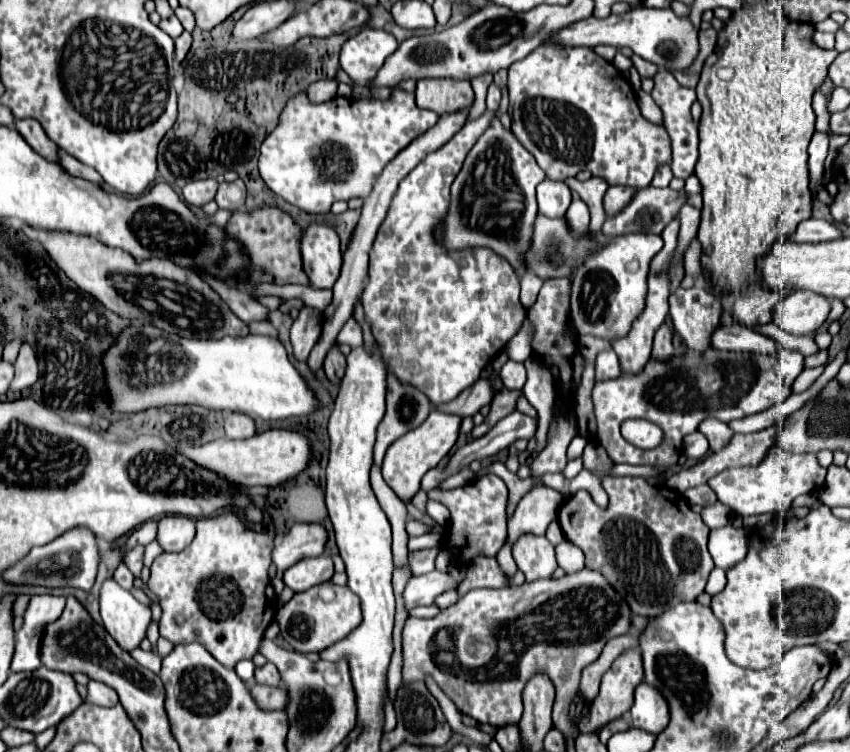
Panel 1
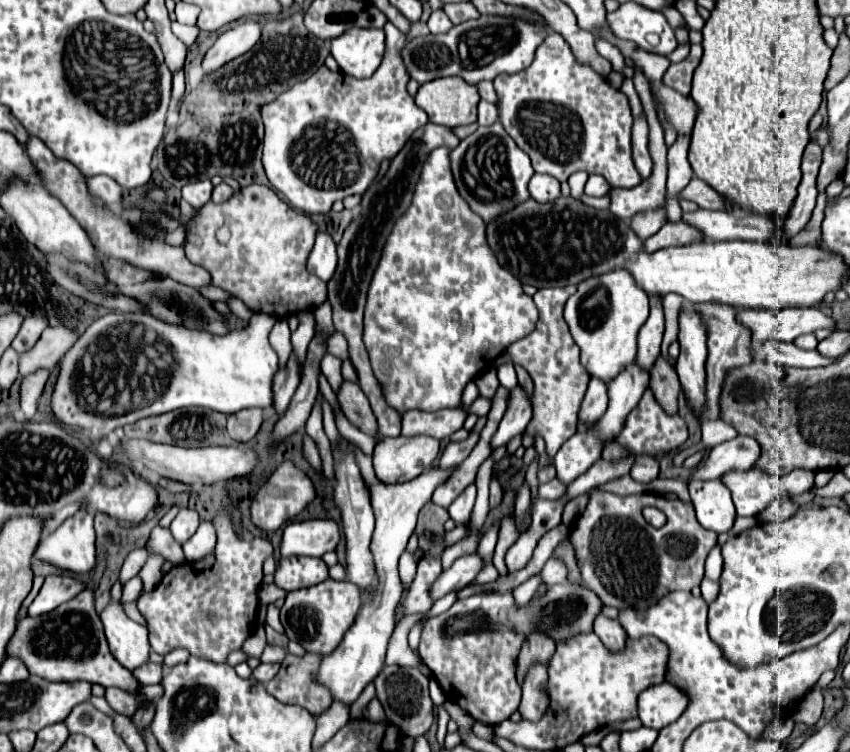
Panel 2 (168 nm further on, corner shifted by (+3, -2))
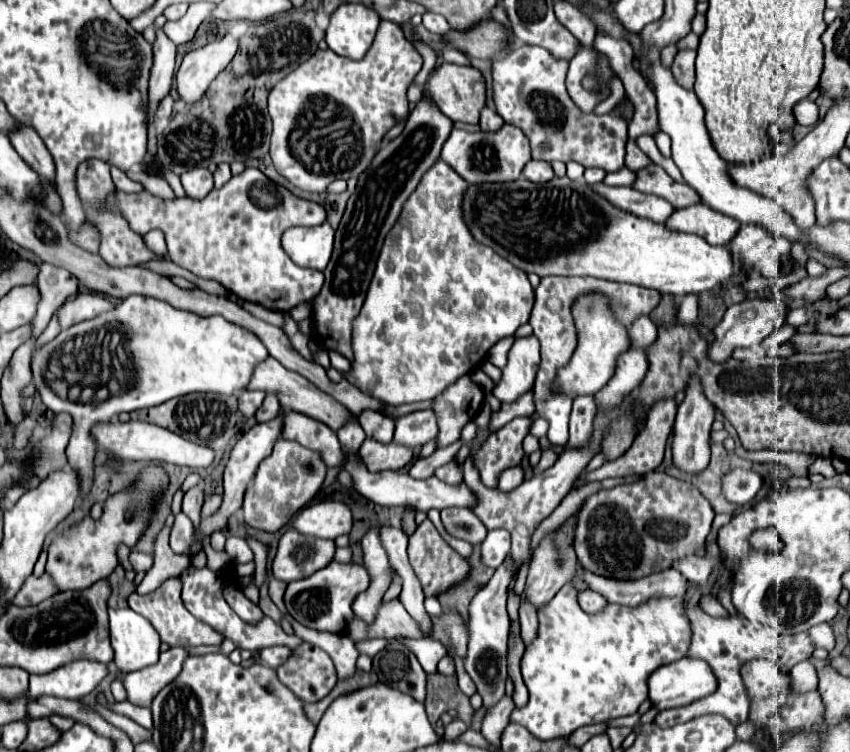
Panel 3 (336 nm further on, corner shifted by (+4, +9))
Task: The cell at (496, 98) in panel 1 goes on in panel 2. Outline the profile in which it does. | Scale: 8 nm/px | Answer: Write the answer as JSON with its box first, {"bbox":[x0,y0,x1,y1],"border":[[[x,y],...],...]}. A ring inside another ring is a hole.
{"bbox":[478,102,498,126],"border":[[[480,102],[478,104],[478,124],[480,126],[492,126],[498,120],[498,108],[490,102]]]}

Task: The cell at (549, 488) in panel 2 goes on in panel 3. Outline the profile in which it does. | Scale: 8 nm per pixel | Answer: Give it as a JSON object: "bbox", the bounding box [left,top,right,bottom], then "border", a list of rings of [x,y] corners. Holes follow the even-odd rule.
{"bbox":[481,529,511,569],"border":[[[503,529],[489,531],[485,541],[481,543],[481,561],[483,561],[483,565],[497,569],[503,563],[503,559],[507,557],[509,549],[511,549],[509,531],[503,531]]]}

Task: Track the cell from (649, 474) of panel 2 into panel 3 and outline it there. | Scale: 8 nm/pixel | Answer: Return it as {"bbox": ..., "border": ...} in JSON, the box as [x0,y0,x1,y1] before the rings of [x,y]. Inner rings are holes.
{"bbox":[575,397,677,487],"border":[[[663,397],[663,399],[657,399],[657,403],[651,407],[649,415],[647,415],[647,425],[645,429],[637,435],[637,439],[633,441],[633,445],[621,455],[617,457],[615,461],[609,461],[605,463],[603,467],[599,467],[597,471],[591,471],[587,475],[579,475],[579,479],[575,481],[575,487],[581,487],[589,481],[601,481],[601,479],[607,479],[607,477],[627,477],[627,475],[645,475],[653,469],[657,469],[663,461],[663,451],[665,451],[665,441],[667,441],[667,435],[673,427],[673,421],[675,421],[675,413],[677,413],[677,401],[673,397]]]}

